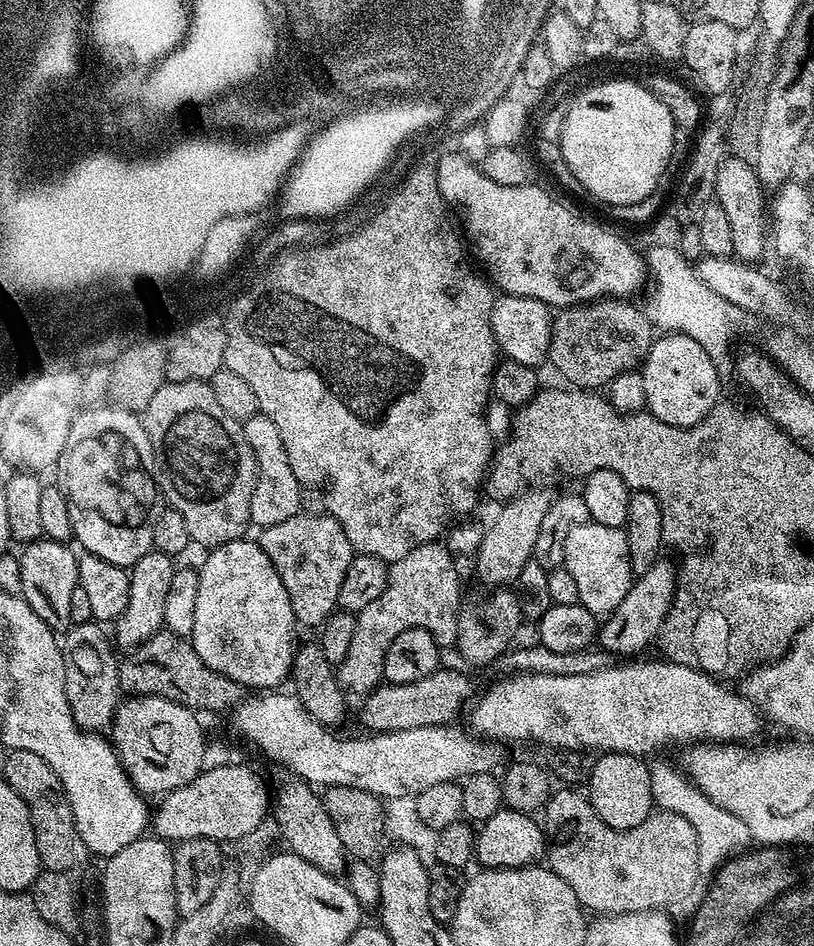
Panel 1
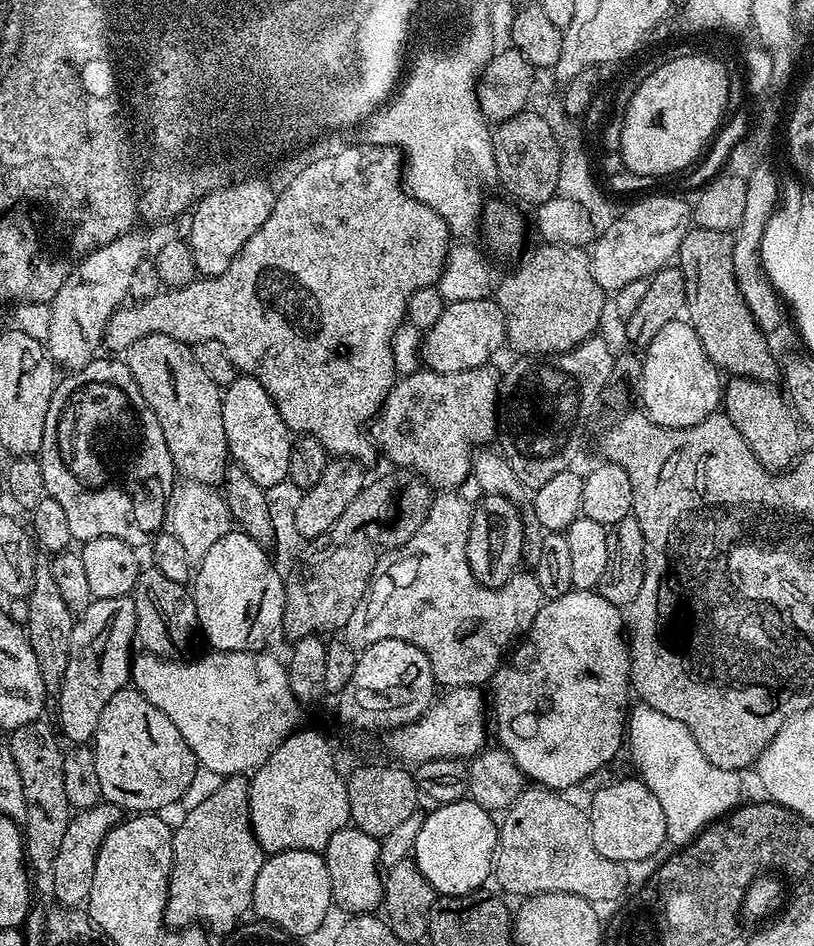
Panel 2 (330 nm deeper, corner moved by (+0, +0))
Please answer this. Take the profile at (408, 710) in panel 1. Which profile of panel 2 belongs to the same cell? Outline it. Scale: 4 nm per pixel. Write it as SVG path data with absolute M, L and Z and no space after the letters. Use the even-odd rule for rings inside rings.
M232 774L221 780L224 781L205 800L198 801L185 814L184 821L175 825L172 833L172 877L168 883L168 909L164 911L164 922L169 929L187 928L197 922L209 929L232 928L253 907L254 886L266 853L249 823L249 783L240 774Z

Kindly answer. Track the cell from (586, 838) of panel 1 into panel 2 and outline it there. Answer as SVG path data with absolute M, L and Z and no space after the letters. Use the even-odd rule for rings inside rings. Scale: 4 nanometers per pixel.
M532 786L520 793L518 799L513 802L510 807L503 813L502 819L498 824L498 839L496 841L496 858L494 861L495 879L500 879L500 884L508 892L513 892L519 898L527 898L536 895L537 892L569 892L575 896L581 896L593 902L599 900L616 900L624 892L624 872L617 861L606 858L602 854L598 854L598 850L592 841L592 829L588 827L588 817L585 809L579 808L576 804L571 804L568 800L563 800L563 795L557 794L555 791L549 790L543 786Z

